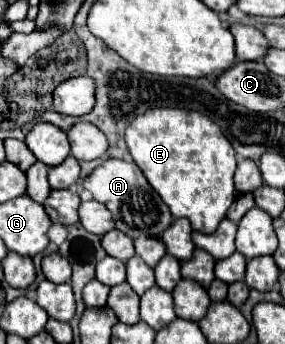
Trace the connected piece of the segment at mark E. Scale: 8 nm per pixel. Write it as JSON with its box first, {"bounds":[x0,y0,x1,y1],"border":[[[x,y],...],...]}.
{"bounds":[126,107,236,233],"border":[[[154,107],[126,127],[126,145],[176,219],[188,217],[192,229],[200,233],[212,233],[218,227],[236,199],[236,151],[212,119],[190,109]]]}

